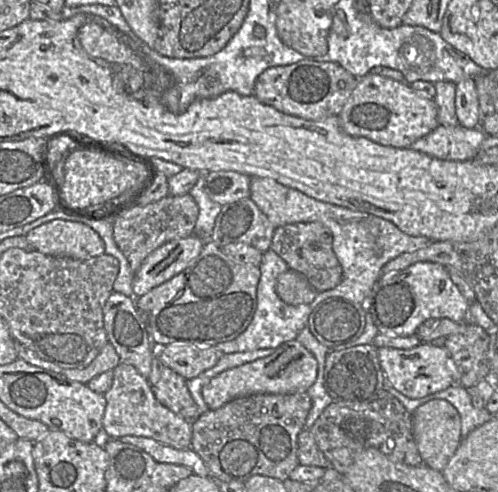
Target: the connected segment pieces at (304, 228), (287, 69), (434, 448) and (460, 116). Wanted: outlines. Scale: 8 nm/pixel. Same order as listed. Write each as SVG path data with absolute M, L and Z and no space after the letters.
M320 222L276 227L270 249L287 263L289 269L303 274L317 292L333 289L342 280L342 267L333 251L332 233Z
M301 60L264 70L256 80L254 95L261 102L286 114L308 120L325 119L340 114L357 81L358 78L338 63Z
M433 399L420 405L411 416L414 439L423 463L441 472L462 441L459 412L448 401Z
M467 78L456 84L455 111L459 125L464 128L480 127L482 121L474 80Z

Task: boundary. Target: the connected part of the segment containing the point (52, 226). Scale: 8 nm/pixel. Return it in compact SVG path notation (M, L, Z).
M54 219L25 235L31 249L50 256L87 260L105 254L101 236L77 221Z

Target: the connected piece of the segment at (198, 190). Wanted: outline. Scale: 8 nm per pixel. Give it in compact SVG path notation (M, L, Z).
M201 173L188 194L194 198L199 208L194 234L203 240L211 240L215 221L222 205L211 200L206 193L206 173Z

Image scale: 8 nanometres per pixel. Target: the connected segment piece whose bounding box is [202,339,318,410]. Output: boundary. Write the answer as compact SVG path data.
M295 339L282 344L265 358L218 374L203 387L202 397L206 405L215 410L234 399L246 396L307 392L316 381L317 370L318 362L314 355Z

